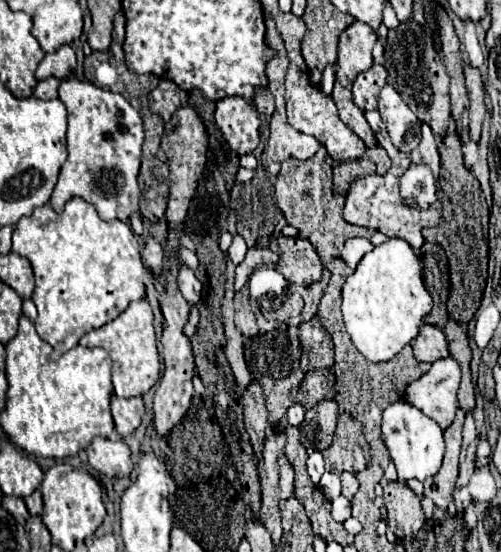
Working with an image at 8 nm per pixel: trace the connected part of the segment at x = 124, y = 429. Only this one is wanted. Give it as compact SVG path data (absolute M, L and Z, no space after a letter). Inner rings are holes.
M113 396L111 398L111 412L113 412L117 434L127 436L141 424L145 408L143 408L143 400L139 396L129 398L129 400Z

